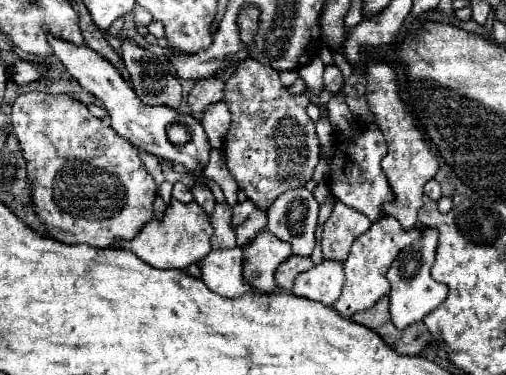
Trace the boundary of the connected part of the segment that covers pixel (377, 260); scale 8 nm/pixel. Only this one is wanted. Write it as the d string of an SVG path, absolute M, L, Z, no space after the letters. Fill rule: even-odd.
M382 217L380 221L376 221L362 237L358 237L358 241L354 241L348 259L344 261L346 283L344 283L344 291L342 291L340 299L334 303L334 309L338 309L338 313L344 317L352 317L358 311L370 309L382 295L388 295L390 283L386 279L386 271L390 269L390 265L392 265L394 257L400 253L400 249L414 243L418 239L418 235L422 235L418 229L404 231L398 225L398 219L394 219L394 217Z

